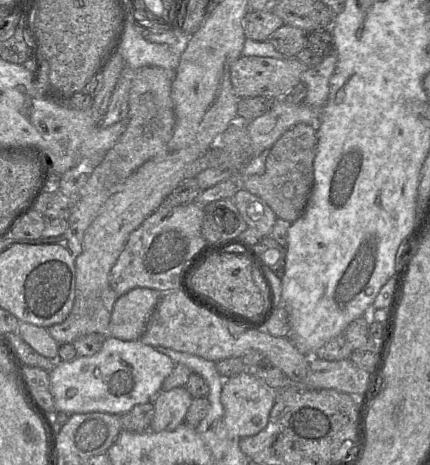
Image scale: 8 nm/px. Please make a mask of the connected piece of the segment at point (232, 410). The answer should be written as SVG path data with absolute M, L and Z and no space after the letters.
M242 372L224 379L221 403L225 410L225 423L238 436L239 443L246 437L258 434L267 426L274 399L275 390L250 373Z

